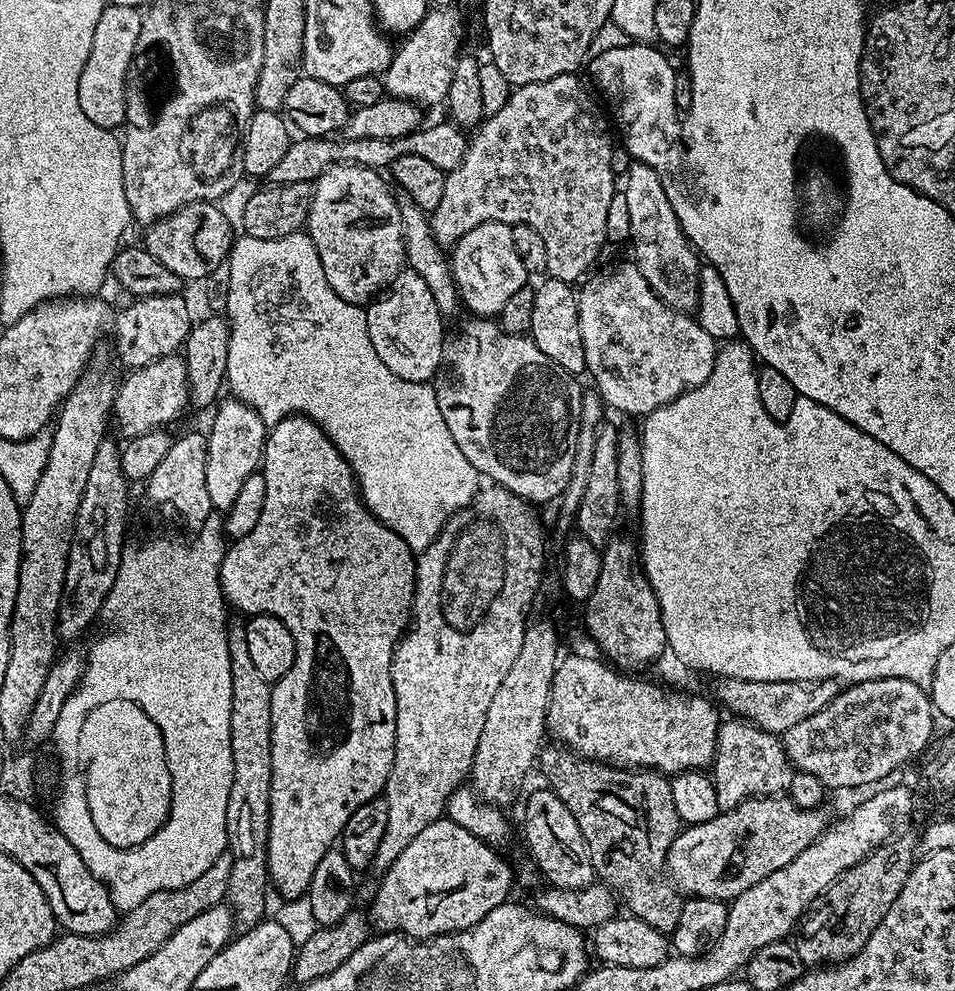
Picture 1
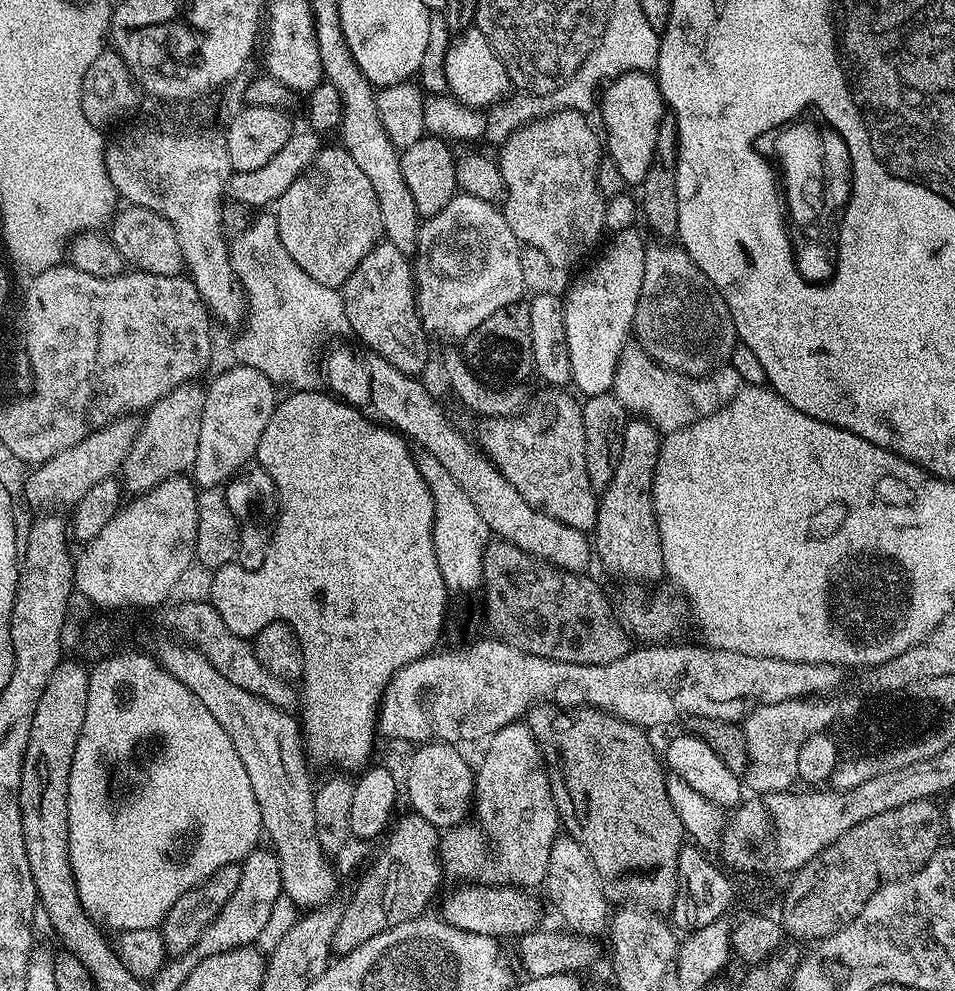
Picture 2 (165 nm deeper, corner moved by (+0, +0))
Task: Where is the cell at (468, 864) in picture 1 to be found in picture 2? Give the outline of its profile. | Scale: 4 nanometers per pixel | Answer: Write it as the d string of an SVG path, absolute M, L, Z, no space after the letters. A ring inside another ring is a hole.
M524 722L507 724L491 736L486 747L488 749L480 760L480 768L478 764L474 772L477 781L482 782L474 800L474 816L476 812L480 828L476 824L464 822L447 829L440 838L440 866L447 879L449 876L452 880L458 880L454 882L515 886L532 890L535 889L535 884L543 885L550 866L550 850L562 832L560 815L550 790L548 770L544 766L544 755L540 752L534 734Z

